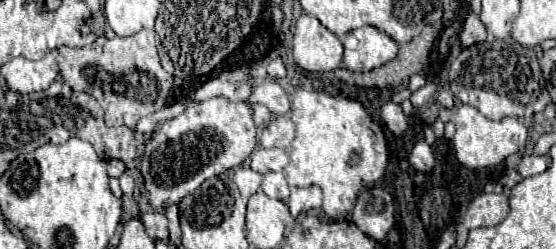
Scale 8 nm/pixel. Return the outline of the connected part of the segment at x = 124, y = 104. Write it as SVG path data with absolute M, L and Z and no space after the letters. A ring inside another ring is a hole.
M140 30L138 34L130 38L112 38L108 40L106 36L100 36L94 44L84 46L84 48L58 48L58 66L62 80L78 92L92 94L100 106L104 108L104 120L108 126L128 126L134 128L136 122L142 116L148 116L156 110L160 110L166 104L166 98L172 88L172 76L160 66L156 42L154 42L154 30Z

